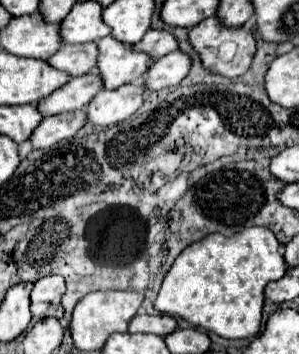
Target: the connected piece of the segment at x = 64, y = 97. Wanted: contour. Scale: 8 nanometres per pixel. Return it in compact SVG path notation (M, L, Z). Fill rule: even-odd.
M96 71L72 77L68 85L62 85L62 89L56 89L54 93L50 93L50 97L38 101L38 111L44 117L48 117L84 109L90 103L90 97L94 97L100 89L102 89L102 77Z

